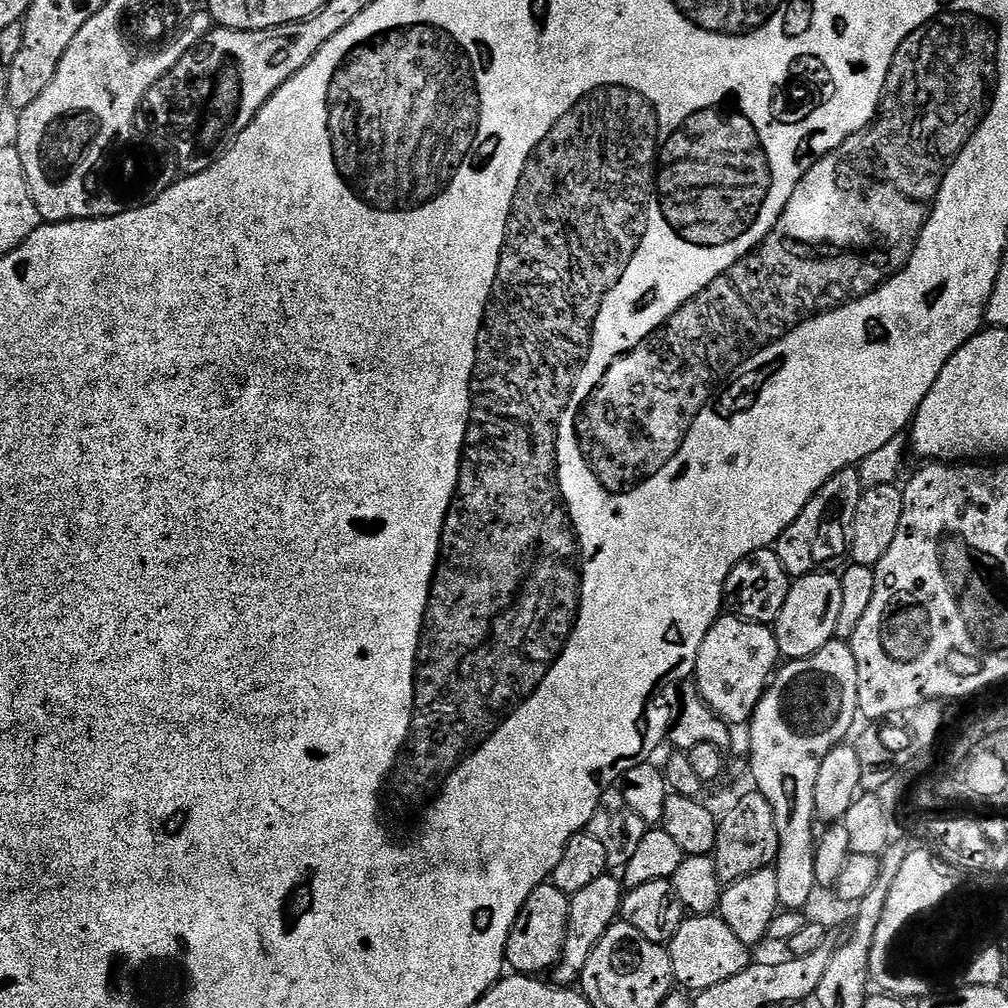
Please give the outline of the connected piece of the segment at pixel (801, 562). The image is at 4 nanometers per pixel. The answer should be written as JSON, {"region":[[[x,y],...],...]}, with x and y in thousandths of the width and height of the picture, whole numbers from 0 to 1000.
{"region":[[[848,463],[835,466],[808,490],[808,494],[792,510],[792,514],[774,531],[768,541],[768,547],[774,551],[776,562],[783,572],[801,571],[803,567],[812,567],[825,562],[828,556],[842,551],[845,542],[845,523],[847,509],[851,507],[851,494],[858,483],[853,479],[853,469]]]}

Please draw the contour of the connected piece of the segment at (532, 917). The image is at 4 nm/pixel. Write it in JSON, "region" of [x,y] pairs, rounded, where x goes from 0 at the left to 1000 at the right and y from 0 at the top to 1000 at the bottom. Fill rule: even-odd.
{"region":[[[547,875],[535,877],[526,887],[526,891],[522,891],[522,895],[504,928],[500,943],[503,959],[512,966],[540,966],[543,960],[544,963],[551,961],[552,957],[556,955],[556,947],[562,935],[564,907],[565,890],[558,883],[554,883],[554,879],[550,879]]]}

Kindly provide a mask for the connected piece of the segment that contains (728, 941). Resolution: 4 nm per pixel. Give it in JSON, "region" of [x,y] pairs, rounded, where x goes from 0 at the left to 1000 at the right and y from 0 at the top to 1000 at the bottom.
{"region":[[[710,907],[684,908],[675,916],[669,931],[661,939],[667,955],[668,973],[687,986],[712,978],[712,974],[720,974],[720,970],[728,970],[728,966],[736,966],[744,955],[743,938],[736,936],[728,928],[728,923],[724,923],[724,919],[720,919],[720,915]]]}

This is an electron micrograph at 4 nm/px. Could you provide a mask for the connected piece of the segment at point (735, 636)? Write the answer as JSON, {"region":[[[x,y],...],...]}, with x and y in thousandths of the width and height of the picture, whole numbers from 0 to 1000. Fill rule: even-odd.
{"region":[[[715,609],[708,621],[704,621],[692,645],[688,678],[698,697],[719,718],[738,720],[745,715],[746,705],[758,690],[758,684],[762,682],[775,655],[770,628],[763,620]]]}

